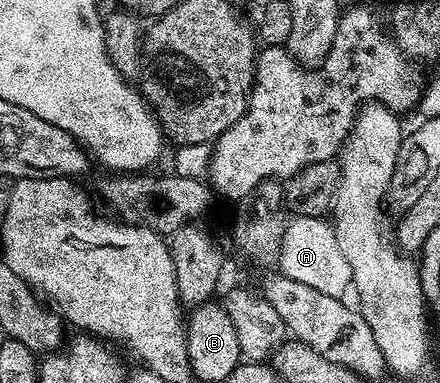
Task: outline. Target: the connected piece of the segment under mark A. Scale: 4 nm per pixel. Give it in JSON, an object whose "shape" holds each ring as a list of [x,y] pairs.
{"shape":[[[296,215],[293,222],[289,222],[283,229],[282,246],[279,249],[279,260],[277,263],[280,273],[289,276],[290,279],[297,280],[298,283],[306,284],[309,288],[321,292],[322,295],[343,298],[346,290],[351,286],[352,273],[349,264],[346,263],[345,256],[338,247],[334,227],[323,218],[301,217]]]}

